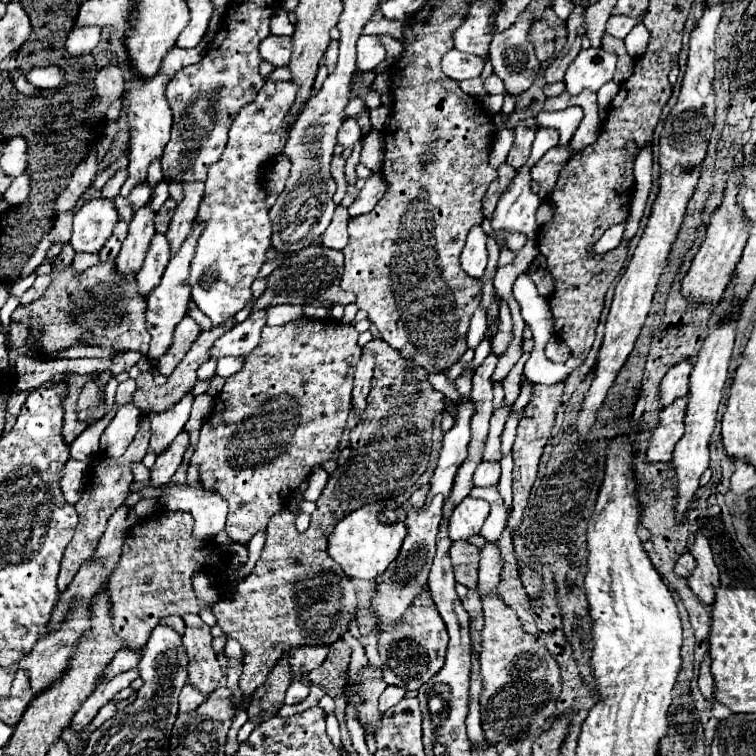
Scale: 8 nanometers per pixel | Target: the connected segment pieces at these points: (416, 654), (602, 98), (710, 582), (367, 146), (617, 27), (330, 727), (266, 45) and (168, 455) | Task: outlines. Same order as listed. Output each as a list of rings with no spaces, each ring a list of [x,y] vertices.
[[[426,588],[414,598],[412,606],[404,612],[402,622],[394,628],[384,628],[378,638],[378,652],[382,660],[382,678],[386,684],[402,686],[406,690],[418,690],[426,684],[434,674],[440,672],[448,646],[448,632],[438,616],[434,604],[430,604],[430,596],[426,596]]]
[[[613,80],[602,86],[602,88],[597,92],[598,108],[601,110],[608,108],[610,102],[612,102],[619,90],[619,85],[617,85]]]
[[[702,532],[696,534],[696,540],[688,550],[696,558],[696,570],[688,578],[690,588],[694,590],[694,594],[704,604],[712,604],[714,602],[714,590],[718,586],[718,568],[716,568],[714,558],[712,558],[710,544],[702,536]]]
[[[372,128],[368,134],[362,136],[360,162],[372,172],[380,172],[382,162],[384,162],[384,136],[380,130]]]
[[[610,16],[606,24],[606,32],[616,38],[626,38],[626,34],[636,26],[636,20],[630,20],[628,16]]]
[[[331,713],[325,717],[326,721],[326,732],[328,732],[328,736],[330,736],[330,740],[332,740],[332,744],[336,746],[336,748],[340,748],[342,744],[340,744],[340,728],[339,722],[335,716],[335,713]]]
[[[266,36],[259,45],[259,52],[266,62],[275,67],[287,66],[292,54],[290,36]]]
[[[182,430],[176,436],[176,440],[168,446],[168,450],[156,458],[156,464],[150,468],[150,480],[154,486],[170,482],[170,478],[174,476],[174,472],[182,462],[182,448],[186,448],[186,440],[190,440],[188,432]]]

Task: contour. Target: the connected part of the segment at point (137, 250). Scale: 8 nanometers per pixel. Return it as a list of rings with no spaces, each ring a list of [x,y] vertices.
[[[150,204],[138,208],[130,220],[130,230],[122,242],[116,258],[116,270],[120,274],[136,274],[144,262],[144,254],[154,236],[154,210]]]

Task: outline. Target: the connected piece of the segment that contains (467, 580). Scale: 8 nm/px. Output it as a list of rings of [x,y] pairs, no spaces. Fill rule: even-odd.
[[[458,540],[452,542],[450,546],[450,558],[454,564],[454,574],[456,574],[456,582],[468,586],[468,588],[476,588],[478,582],[478,548],[474,544],[470,544],[468,540]]]

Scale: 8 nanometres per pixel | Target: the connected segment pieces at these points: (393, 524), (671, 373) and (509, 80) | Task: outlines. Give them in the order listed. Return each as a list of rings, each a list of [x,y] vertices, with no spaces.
[[[394,500],[366,504],[342,518],[342,522],[334,528],[334,532],[328,536],[328,554],[342,566],[348,576],[372,580],[380,576],[398,556],[406,534],[406,510],[400,504]]]
[[[690,358],[678,362],[676,366],[672,366],[668,370],[668,374],[664,376],[664,380],[660,384],[660,392],[662,392],[660,398],[662,398],[662,404],[664,406],[668,406],[676,398],[688,394],[688,376],[690,376],[690,370],[692,370]]]
[[[530,12],[520,14],[518,20],[508,30],[504,30],[502,34],[496,34],[492,38],[492,42],[490,42],[490,58],[492,58],[494,74],[498,78],[502,78],[508,94],[520,94],[520,92],[524,92],[534,82],[536,72],[540,68],[540,60],[534,56],[534,46],[526,40],[526,34],[528,34],[528,28],[530,28],[528,20],[532,20]]]

